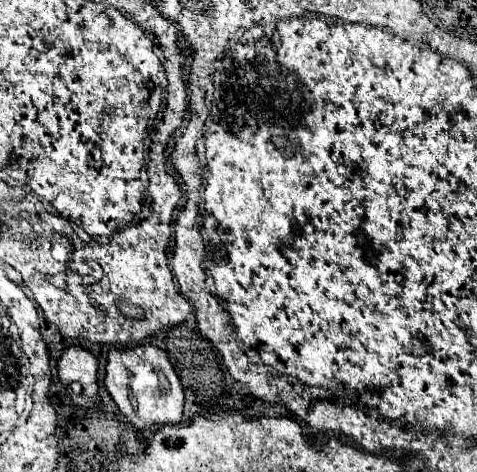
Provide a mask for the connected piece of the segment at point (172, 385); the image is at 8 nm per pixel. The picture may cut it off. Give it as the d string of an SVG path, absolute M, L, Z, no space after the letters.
M136 346L132 350L112 350L106 364L106 380L110 396L118 404L126 420L138 428L148 430L156 424L180 422L184 414L184 390L168 356L158 346Z

